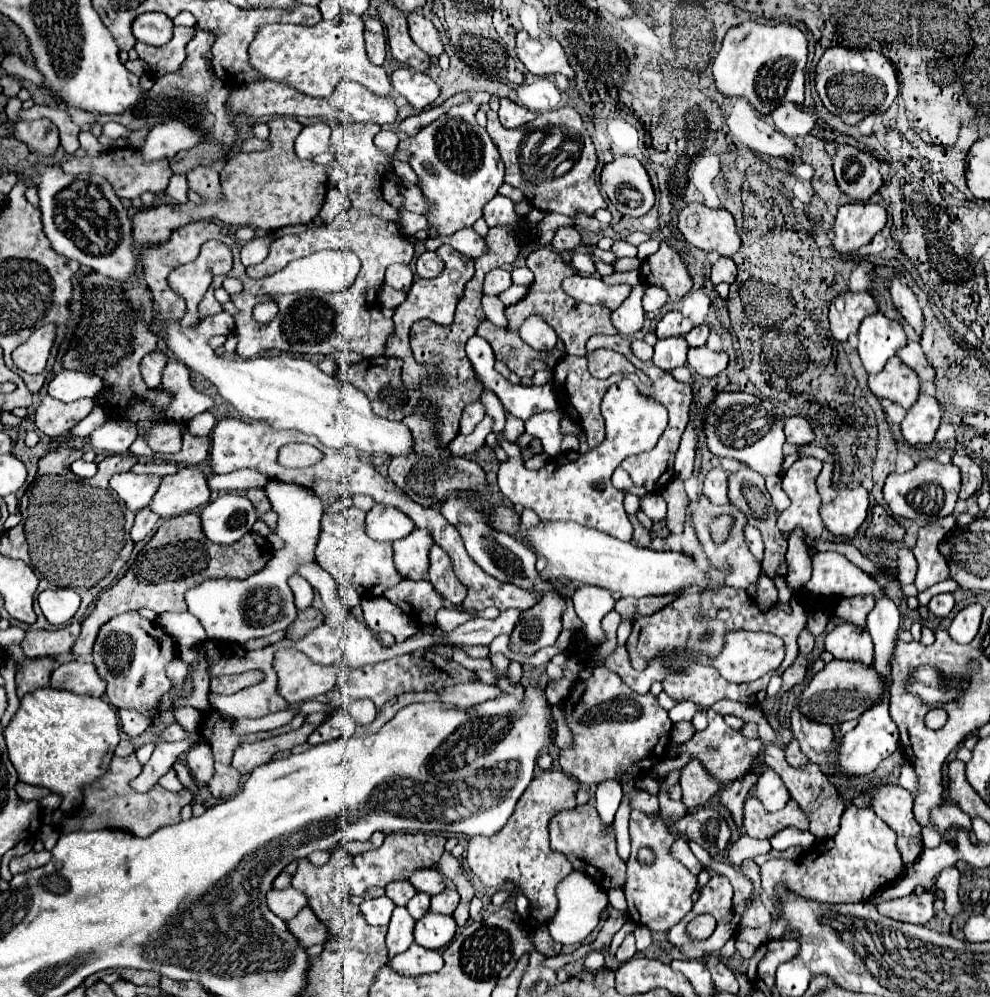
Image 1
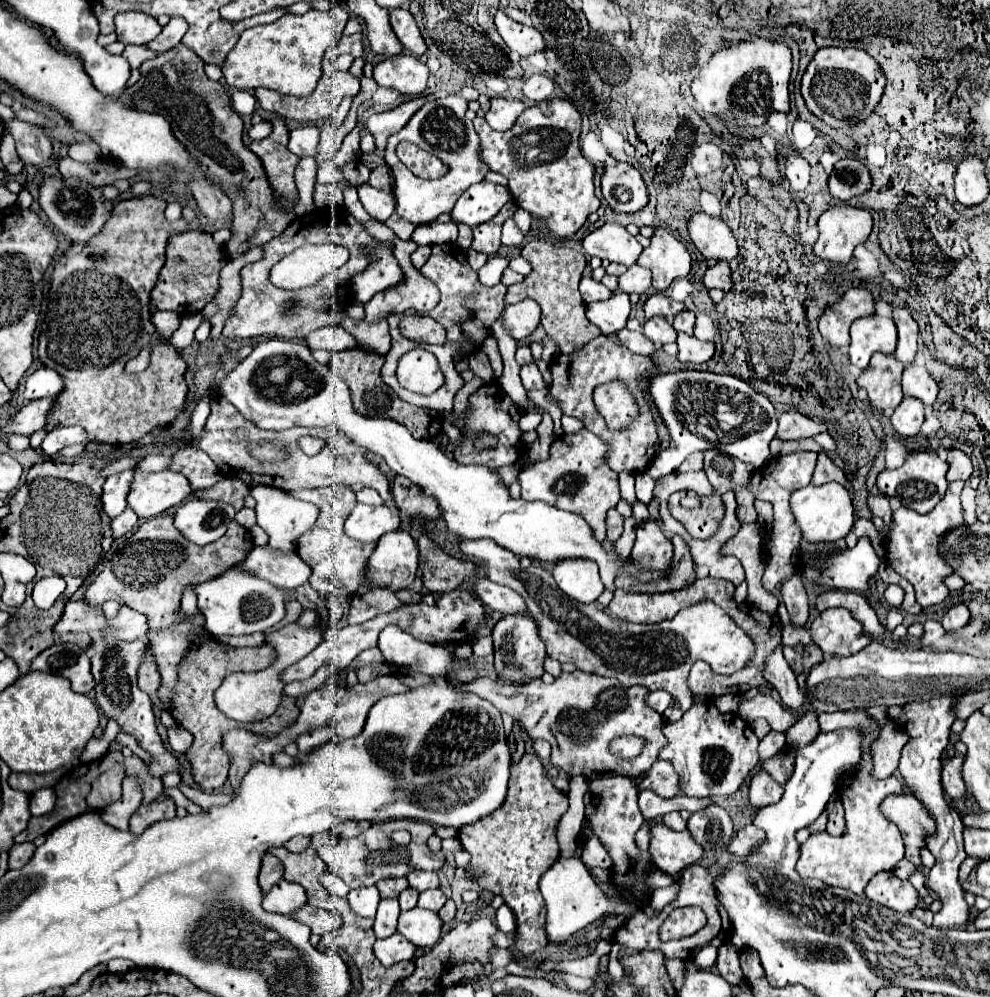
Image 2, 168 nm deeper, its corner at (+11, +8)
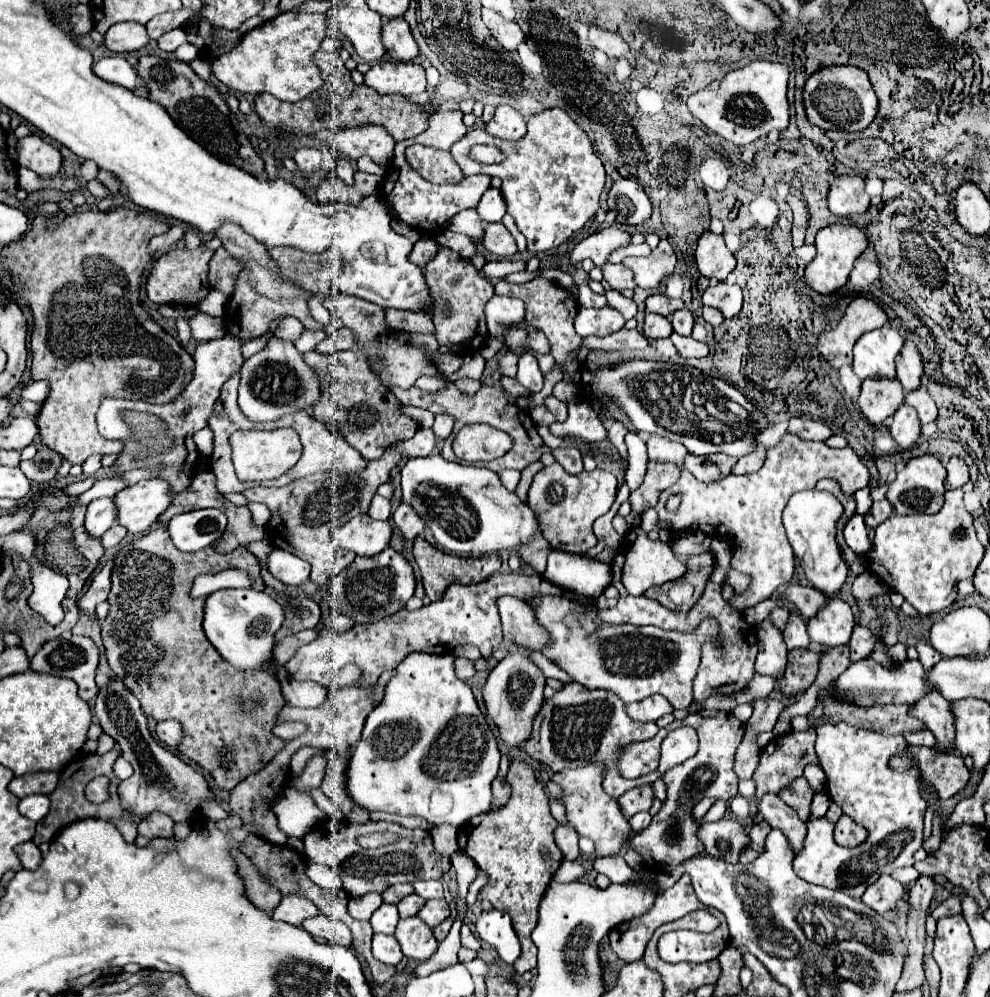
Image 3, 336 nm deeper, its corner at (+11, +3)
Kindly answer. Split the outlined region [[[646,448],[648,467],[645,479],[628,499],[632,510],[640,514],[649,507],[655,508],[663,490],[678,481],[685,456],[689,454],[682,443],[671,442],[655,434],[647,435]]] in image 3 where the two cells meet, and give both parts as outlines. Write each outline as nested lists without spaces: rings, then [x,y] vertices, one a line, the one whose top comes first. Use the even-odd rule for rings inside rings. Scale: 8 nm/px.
[[[648,434],[646,438],[646,448],[648,460],[656,462],[667,462],[684,466],[685,456],[689,451],[682,443],[671,442],[660,435]]]
[[[648,460],[647,473],[642,485],[630,493],[628,499],[632,510],[643,514],[649,507],[655,508],[663,490],[678,481],[682,468],[678,464]]]

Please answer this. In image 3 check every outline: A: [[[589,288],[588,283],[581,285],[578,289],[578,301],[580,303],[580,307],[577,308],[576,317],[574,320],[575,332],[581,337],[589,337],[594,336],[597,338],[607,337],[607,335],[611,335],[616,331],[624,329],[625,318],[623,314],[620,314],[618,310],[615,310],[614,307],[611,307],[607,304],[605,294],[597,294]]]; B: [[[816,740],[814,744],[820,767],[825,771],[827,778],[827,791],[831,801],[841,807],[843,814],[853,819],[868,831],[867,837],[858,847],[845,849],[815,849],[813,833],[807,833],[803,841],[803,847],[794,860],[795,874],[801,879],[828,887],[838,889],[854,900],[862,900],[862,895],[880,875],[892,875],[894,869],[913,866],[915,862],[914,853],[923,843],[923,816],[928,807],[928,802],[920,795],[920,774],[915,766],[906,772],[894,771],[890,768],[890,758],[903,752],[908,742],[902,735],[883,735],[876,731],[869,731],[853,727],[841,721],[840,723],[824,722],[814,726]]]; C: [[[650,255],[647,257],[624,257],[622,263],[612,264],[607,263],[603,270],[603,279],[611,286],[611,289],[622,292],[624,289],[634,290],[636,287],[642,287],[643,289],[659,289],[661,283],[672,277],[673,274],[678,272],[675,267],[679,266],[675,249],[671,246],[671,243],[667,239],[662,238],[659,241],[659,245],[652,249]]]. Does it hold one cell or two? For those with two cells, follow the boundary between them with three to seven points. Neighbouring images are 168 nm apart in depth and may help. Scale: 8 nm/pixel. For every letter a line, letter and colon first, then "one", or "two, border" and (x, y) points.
A: two, border (607, 304), (599, 308), (579, 307)
B: one
C: two, border (622, 262), (634, 276), (637, 286)

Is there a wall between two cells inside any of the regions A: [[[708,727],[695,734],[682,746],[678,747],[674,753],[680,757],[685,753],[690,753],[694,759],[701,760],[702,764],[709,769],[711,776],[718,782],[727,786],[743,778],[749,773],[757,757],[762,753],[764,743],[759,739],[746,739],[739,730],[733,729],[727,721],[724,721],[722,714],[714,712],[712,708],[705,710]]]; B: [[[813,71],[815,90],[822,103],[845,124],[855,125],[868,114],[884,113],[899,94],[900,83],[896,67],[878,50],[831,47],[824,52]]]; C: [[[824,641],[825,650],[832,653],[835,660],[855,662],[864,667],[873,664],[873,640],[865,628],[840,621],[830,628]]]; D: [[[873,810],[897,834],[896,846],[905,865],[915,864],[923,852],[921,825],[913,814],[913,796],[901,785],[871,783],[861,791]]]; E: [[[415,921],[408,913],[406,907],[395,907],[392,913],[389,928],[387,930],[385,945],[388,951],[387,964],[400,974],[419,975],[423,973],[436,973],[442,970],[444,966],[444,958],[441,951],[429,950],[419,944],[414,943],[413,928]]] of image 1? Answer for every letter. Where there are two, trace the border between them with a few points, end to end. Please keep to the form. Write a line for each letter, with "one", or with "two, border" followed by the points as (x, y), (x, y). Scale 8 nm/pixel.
A: one
B: one
C: one
D: one
E: two, border (413, 943), (401, 951), (389, 960)

